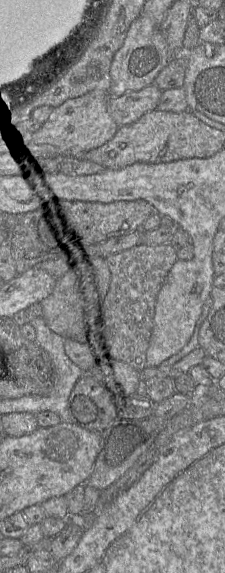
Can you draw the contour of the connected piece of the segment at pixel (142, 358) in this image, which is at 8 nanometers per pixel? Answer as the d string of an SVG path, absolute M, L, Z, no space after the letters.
M140 243L131 249L106 257L104 261L110 272L109 291L85 339L64 339L64 351L68 358L84 373L104 356L119 358L139 371L146 368L157 296L177 259L177 251L169 243L154 246Z

